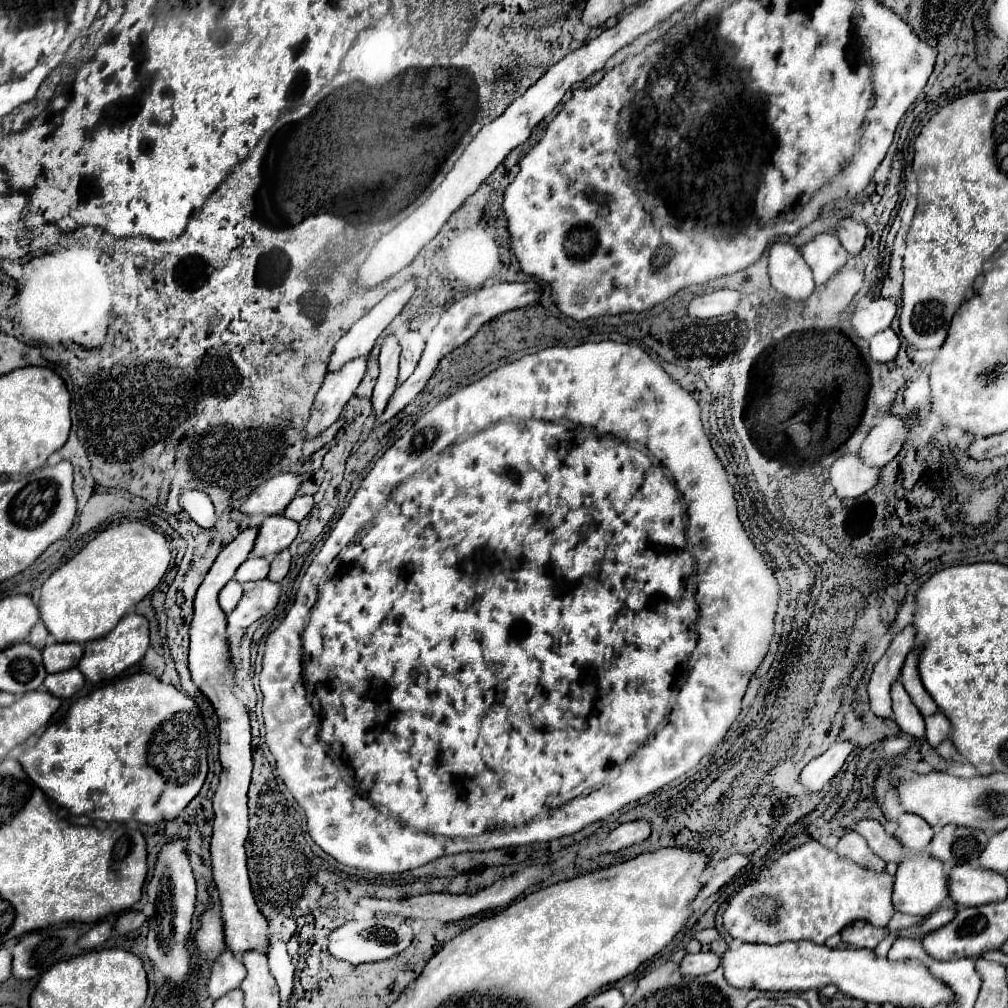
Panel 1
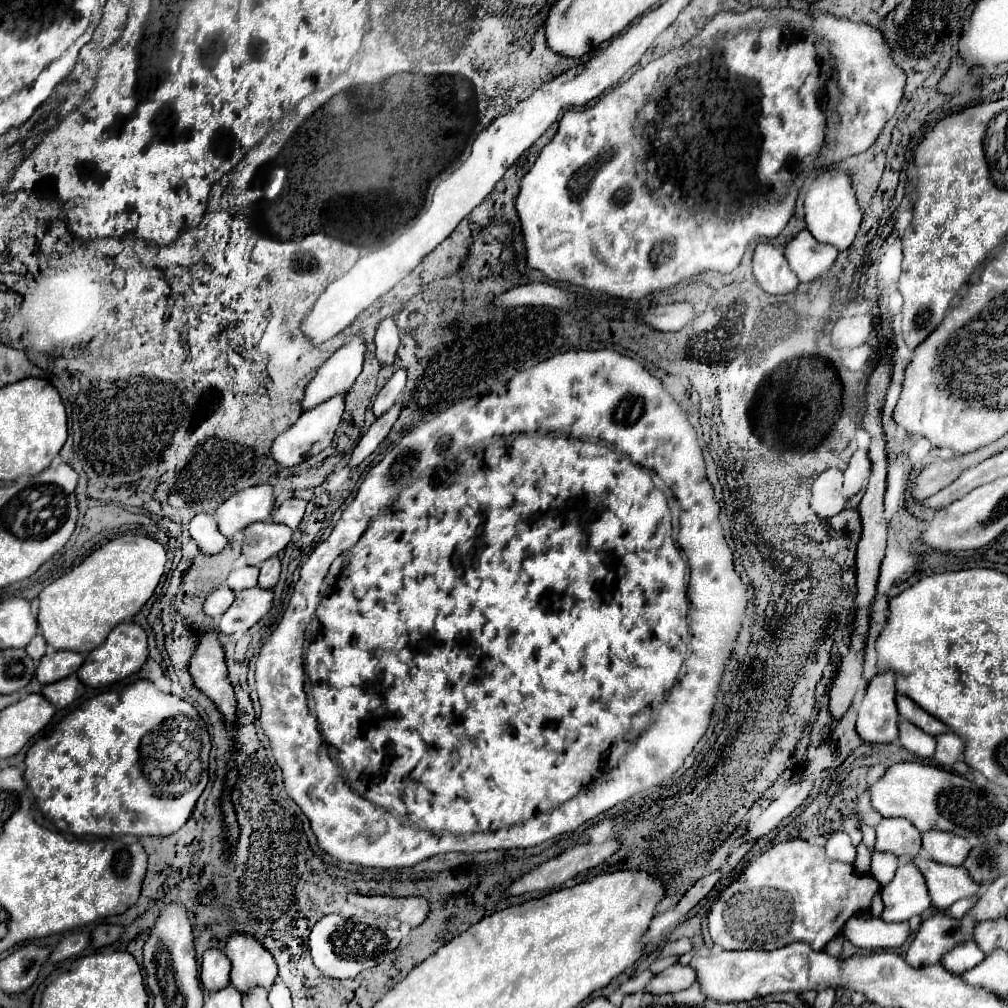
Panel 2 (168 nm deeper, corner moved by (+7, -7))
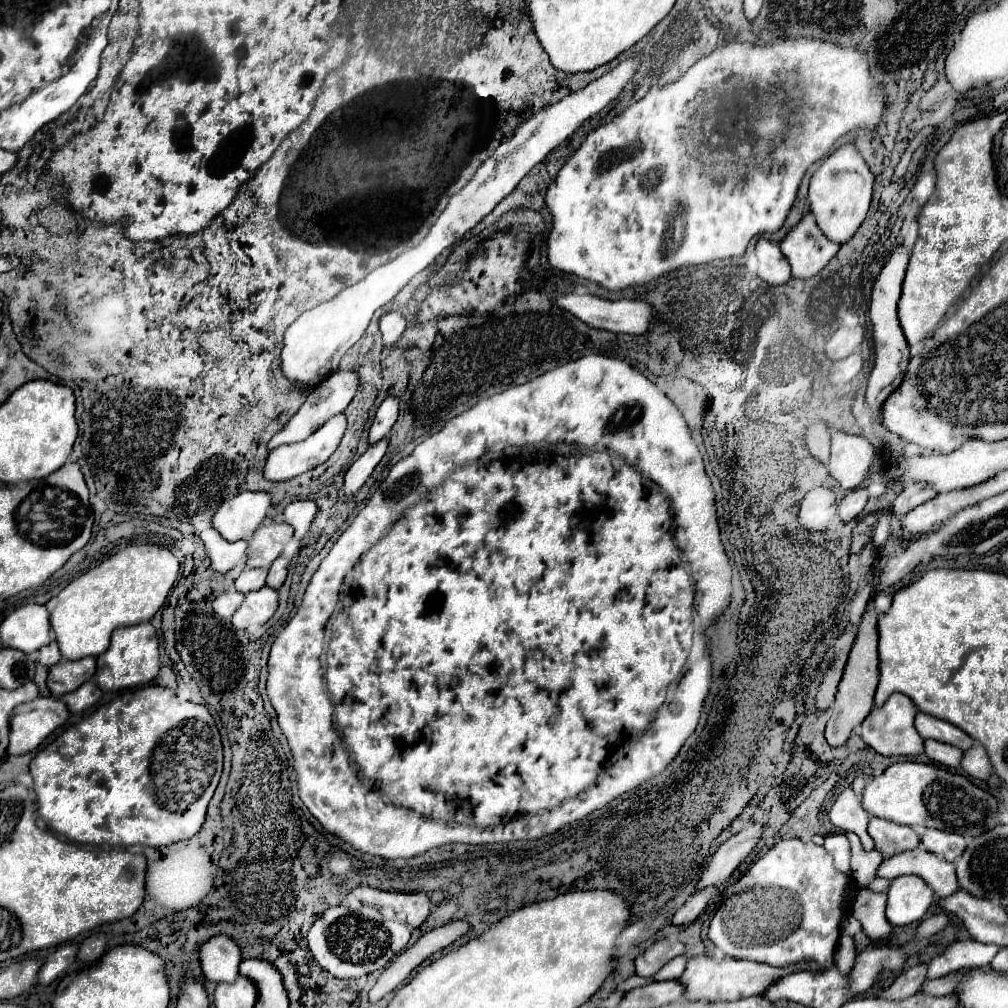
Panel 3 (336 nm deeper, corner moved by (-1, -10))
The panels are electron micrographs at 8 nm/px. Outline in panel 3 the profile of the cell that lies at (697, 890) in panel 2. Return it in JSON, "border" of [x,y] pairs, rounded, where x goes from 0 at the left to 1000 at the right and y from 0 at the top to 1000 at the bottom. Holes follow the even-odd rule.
{"border":[[[704,880],[702,882],[694,882],[690,884],[667,910],[667,916],[669,918],[681,918],[681,916],[687,916],[694,906],[696,902],[700,900],[702,896],[702,890],[704,890]]]}

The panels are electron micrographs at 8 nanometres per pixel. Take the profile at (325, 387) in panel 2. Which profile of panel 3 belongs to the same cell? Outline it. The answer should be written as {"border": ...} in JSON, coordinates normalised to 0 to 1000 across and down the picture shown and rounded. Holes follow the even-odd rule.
{"border":[[[331,368],[327,370],[321,378],[317,378],[310,390],[306,392],[306,396],[302,398],[302,402],[298,404],[298,408],[286,418],[286,422],[276,428],[270,436],[268,436],[268,445],[276,443],[276,441],[282,441],[282,439],[294,439],[294,438],[300,438],[302,434],[310,432],[317,422],[321,422],[321,418],[325,418],[327,414],[331,414],[333,410],[339,410],[343,408],[343,404],[347,402],[347,398],[351,396],[353,388],[355,388],[357,380],[355,380],[355,370],[353,368]]]}

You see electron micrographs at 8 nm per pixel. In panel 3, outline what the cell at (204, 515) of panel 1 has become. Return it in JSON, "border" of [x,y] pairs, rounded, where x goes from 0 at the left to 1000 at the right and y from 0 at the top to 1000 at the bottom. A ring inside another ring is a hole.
{"border":[[[204,523],[198,529],[198,533],[200,533],[204,547],[208,551],[210,564],[218,566],[218,568],[224,568],[232,561],[236,561],[244,549],[244,543],[246,543],[244,537],[232,537],[232,539],[224,537],[212,523]]]}

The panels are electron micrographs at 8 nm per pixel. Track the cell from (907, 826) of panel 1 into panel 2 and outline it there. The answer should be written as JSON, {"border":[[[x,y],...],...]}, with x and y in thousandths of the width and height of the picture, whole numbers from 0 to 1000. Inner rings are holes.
{"border":[[[875,812],[869,819],[869,839],[871,845],[885,845],[893,853],[905,853],[915,841],[915,829],[897,812]]]}

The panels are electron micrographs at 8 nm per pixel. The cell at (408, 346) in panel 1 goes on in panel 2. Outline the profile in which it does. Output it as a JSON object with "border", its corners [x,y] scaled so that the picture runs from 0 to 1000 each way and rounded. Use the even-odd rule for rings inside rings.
{"border":[[[395,367],[395,369],[383,379],[383,383],[375,389],[375,393],[373,393],[373,397],[371,397],[369,409],[371,409],[373,415],[377,415],[381,409],[385,409],[385,407],[391,403],[391,399],[395,397],[401,381],[403,381],[403,367]]]}

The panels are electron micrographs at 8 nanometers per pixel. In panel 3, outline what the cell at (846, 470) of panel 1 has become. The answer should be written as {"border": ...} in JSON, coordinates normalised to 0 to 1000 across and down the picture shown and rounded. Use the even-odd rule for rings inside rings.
{"border":[[[808,483],[794,503],[794,519],[800,525],[815,527],[831,511],[831,491],[823,483]]]}

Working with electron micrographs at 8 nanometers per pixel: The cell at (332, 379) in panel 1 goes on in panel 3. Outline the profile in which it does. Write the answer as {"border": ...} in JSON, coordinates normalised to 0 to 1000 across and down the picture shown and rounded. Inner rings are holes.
{"border":[[[337,410],[333,414],[329,414],[327,418],[323,418],[315,428],[312,428],[306,436],[296,438],[296,439],[288,439],[288,441],[278,441],[274,445],[268,447],[266,457],[264,457],[264,465],[262,465],[262,473],[268,477],[284,477],[288,473],[300,471],[302,467],[308,467],[315,461],[319,461],[321,457],[325,457],[325,453],[335,445],[339,432],[343,428],[343,412]]]}

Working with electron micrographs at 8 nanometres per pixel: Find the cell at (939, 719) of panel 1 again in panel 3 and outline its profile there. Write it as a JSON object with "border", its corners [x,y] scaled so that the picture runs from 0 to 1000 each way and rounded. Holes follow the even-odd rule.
{"border":[[[966,737],[966,741],[958,743],[954,749],[954,755],[952,755],[952,763],[968,773],[978,773],[984,765],[978,743],[972,737]]]}

